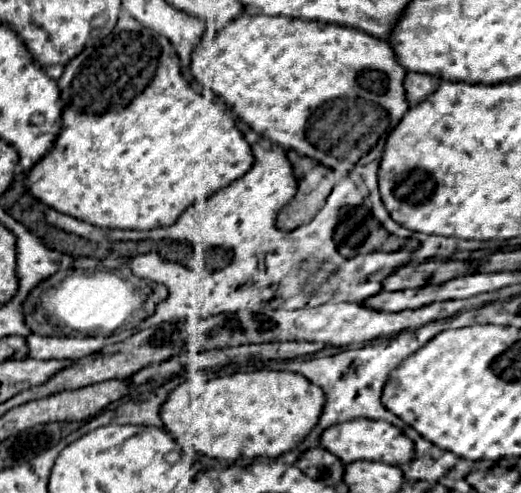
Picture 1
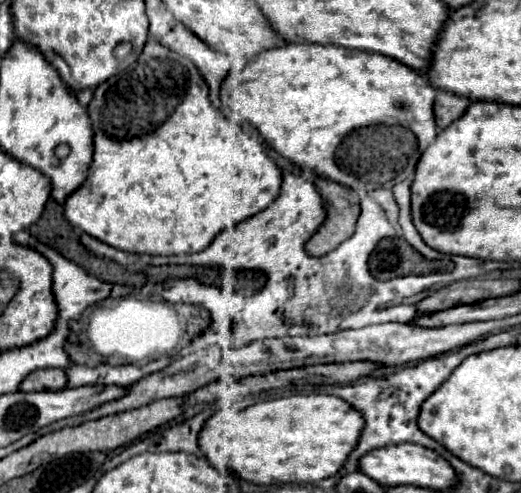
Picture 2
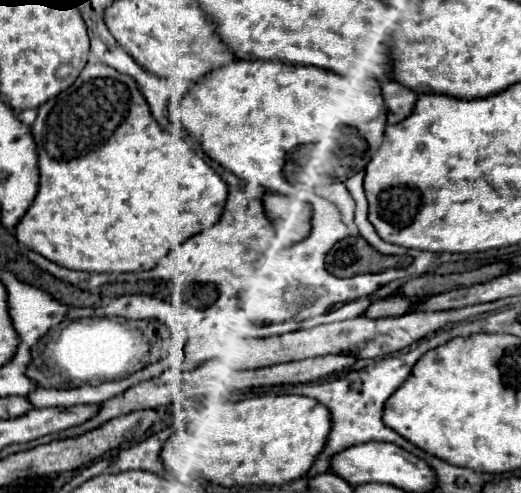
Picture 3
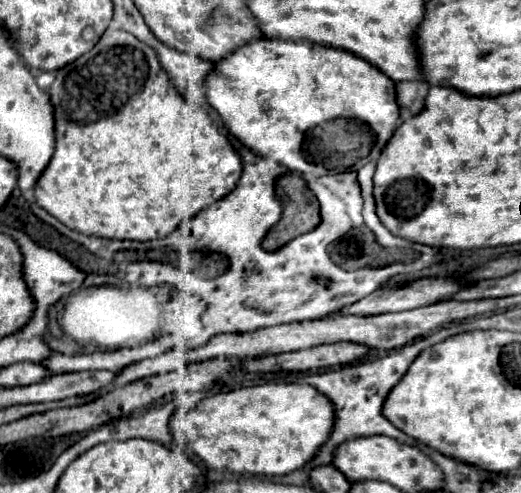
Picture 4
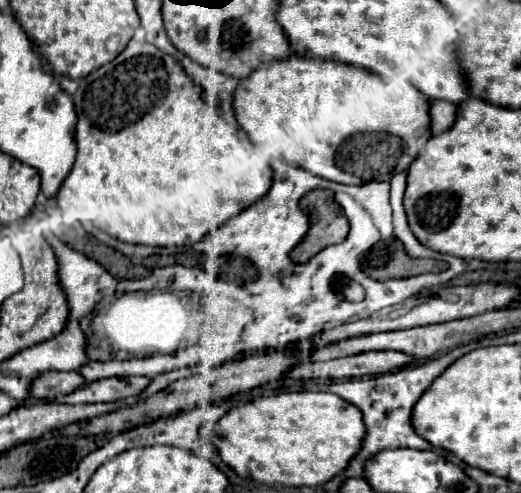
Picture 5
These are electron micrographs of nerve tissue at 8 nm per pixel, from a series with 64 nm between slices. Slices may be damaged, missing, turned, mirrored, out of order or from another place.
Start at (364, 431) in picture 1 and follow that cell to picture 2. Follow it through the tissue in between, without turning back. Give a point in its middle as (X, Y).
(406, 464)

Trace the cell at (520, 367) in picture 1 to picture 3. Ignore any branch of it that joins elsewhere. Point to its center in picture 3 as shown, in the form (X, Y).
(489, 403)

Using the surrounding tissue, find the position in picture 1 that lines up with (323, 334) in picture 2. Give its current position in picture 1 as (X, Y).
(292, 309)

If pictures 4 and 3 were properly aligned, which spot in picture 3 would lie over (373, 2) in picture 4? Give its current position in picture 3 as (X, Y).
(353, 23)

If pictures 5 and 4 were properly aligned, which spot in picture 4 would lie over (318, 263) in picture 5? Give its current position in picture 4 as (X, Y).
(292, 253)

